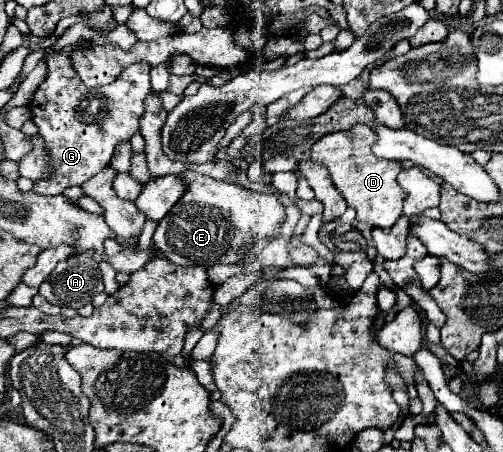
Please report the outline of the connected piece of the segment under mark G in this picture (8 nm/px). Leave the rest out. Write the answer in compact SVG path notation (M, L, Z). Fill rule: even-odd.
M71 46L53 54L47 60L47 76L37 88L29 110L33 122L39 128L39 136L45 140L45 156L51 166L47 178L35 180L35 190L45 196L61 194L67 186L81 186L97 172L109 166L115 146L121 140L129 140L137 130L145 112L145 98L153 94L149 80L149 64L133 64L121 72L109 86L87 88L81 84L73 66L69 66Z

